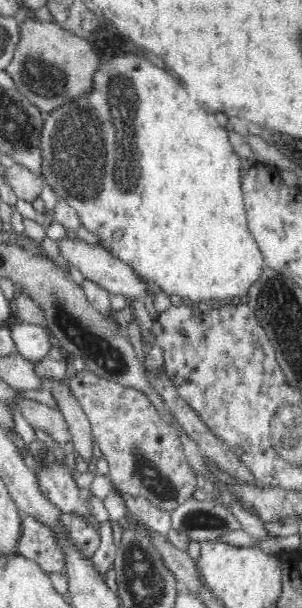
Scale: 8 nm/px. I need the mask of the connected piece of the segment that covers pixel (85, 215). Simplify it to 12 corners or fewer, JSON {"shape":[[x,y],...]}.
{"shape":[[137,54],[43,119],[43,178],[174,301],[264,257],[222,118]]}

